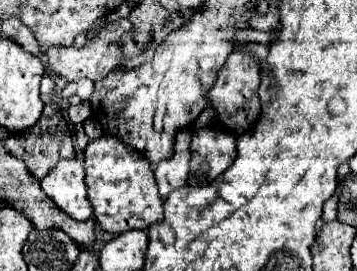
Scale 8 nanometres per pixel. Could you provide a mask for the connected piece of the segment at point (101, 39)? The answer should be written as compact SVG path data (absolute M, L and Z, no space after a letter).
M122 18L118 22L114 22L110 28L102 30L94 40L88 40L84 48L64 48L64 46L54 46L48 48L46 56L48 56L48 66L54 74L66 78L68 82L72 80L82 80L82 78L90 78L90 80L100 80L104 78L112 68L122 68L124 64L124 50L122 50L122 42L120 38L124 34L132 32L132 22L128 18Z

